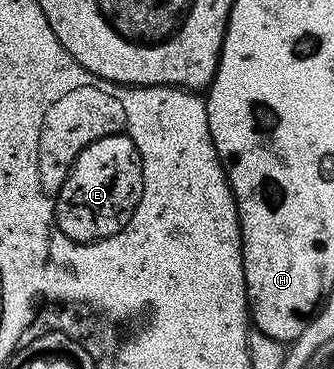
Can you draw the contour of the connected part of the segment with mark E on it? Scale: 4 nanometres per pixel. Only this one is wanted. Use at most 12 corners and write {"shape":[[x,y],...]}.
{"shape":[[126,133],[89,143],[54,194],[71,241],[125,228],[143,194]]}

